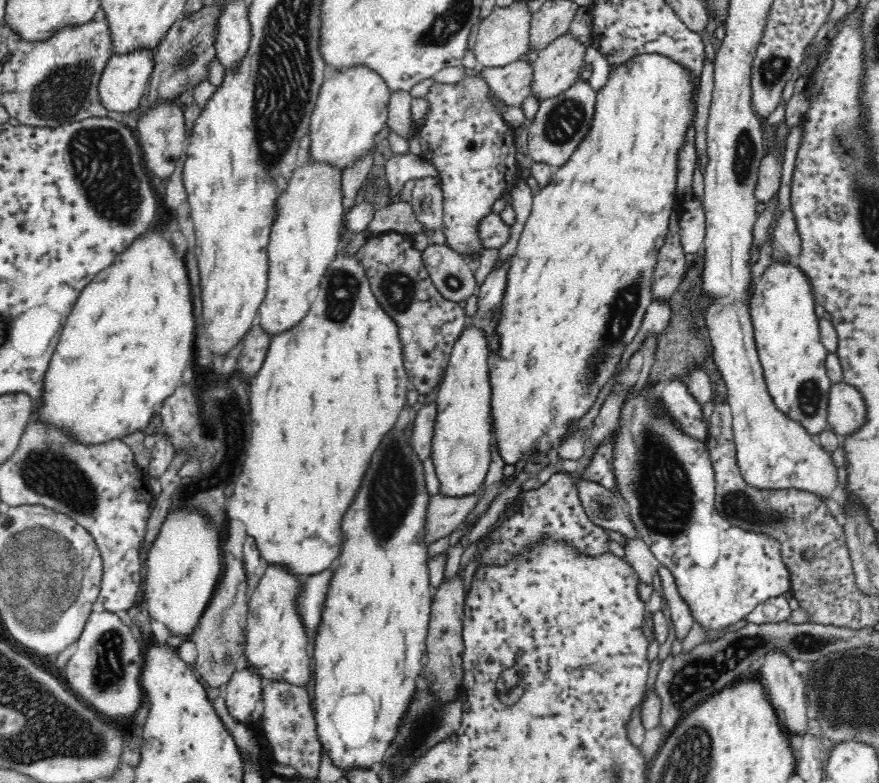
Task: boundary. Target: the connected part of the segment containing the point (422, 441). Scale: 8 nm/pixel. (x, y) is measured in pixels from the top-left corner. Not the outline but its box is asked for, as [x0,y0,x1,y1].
[412,401,438,460]

